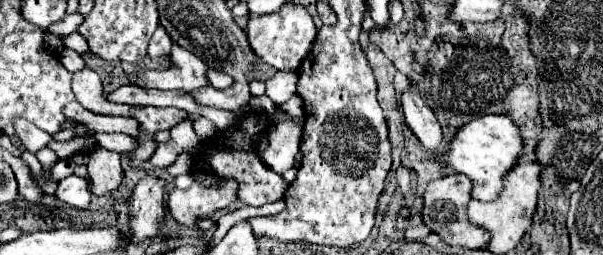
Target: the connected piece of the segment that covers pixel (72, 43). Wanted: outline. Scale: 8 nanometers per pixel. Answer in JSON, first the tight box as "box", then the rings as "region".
{"box":[62,33,90,55],"region":[[[70,33],[68,37],[62,37],[62,43],[64,43],[64,47],[68,47],[68,49],[74,49],[74,51],[78,51],[80,55],[82,53],[86,53],[86,51],[90,51],[88,49],[88,43],[86,43],[86,39],[80,35],[80,33]]]}

